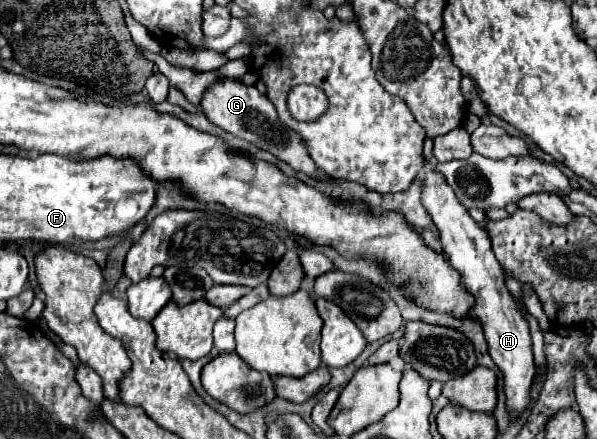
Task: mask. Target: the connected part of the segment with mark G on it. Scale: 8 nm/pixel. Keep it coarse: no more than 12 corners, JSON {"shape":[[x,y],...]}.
{"shape":[[222,79],[206,117],[278,161],[330,183],[300,133],[254,85]]}

